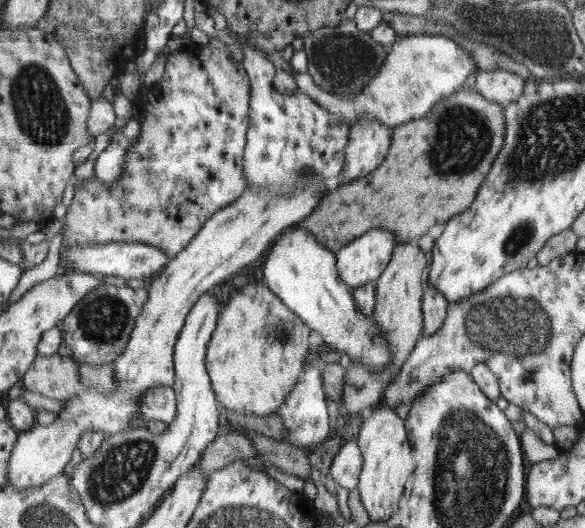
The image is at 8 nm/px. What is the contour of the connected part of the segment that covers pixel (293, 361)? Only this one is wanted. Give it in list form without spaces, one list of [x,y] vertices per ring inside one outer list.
[[[248,283],[242,289],[238,289],[219,314],[218,325],[207,347],[207,372],[220,406],[256,416],[277,413],[280,404],[284,404],[288,394],[295,389],[298,377],[302,375],[302,359],[305,359],[310,348],[310,328],[264,284]]]

